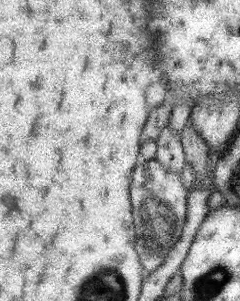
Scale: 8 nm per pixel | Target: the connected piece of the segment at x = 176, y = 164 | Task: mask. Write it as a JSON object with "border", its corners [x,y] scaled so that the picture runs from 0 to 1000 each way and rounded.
{"border":[[[704,412],[667,442],[650,475],[658,478],[654,535],[671,535],[704,561],[704,575],[754,581],[763,555],[783,545],[758,445],[746,449]]]}

